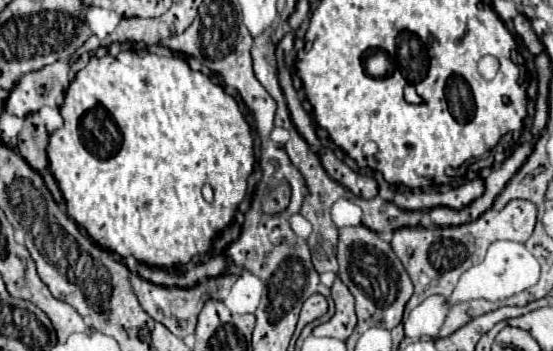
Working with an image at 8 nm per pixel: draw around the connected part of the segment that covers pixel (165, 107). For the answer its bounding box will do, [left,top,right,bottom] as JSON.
[48,51,254,269]

